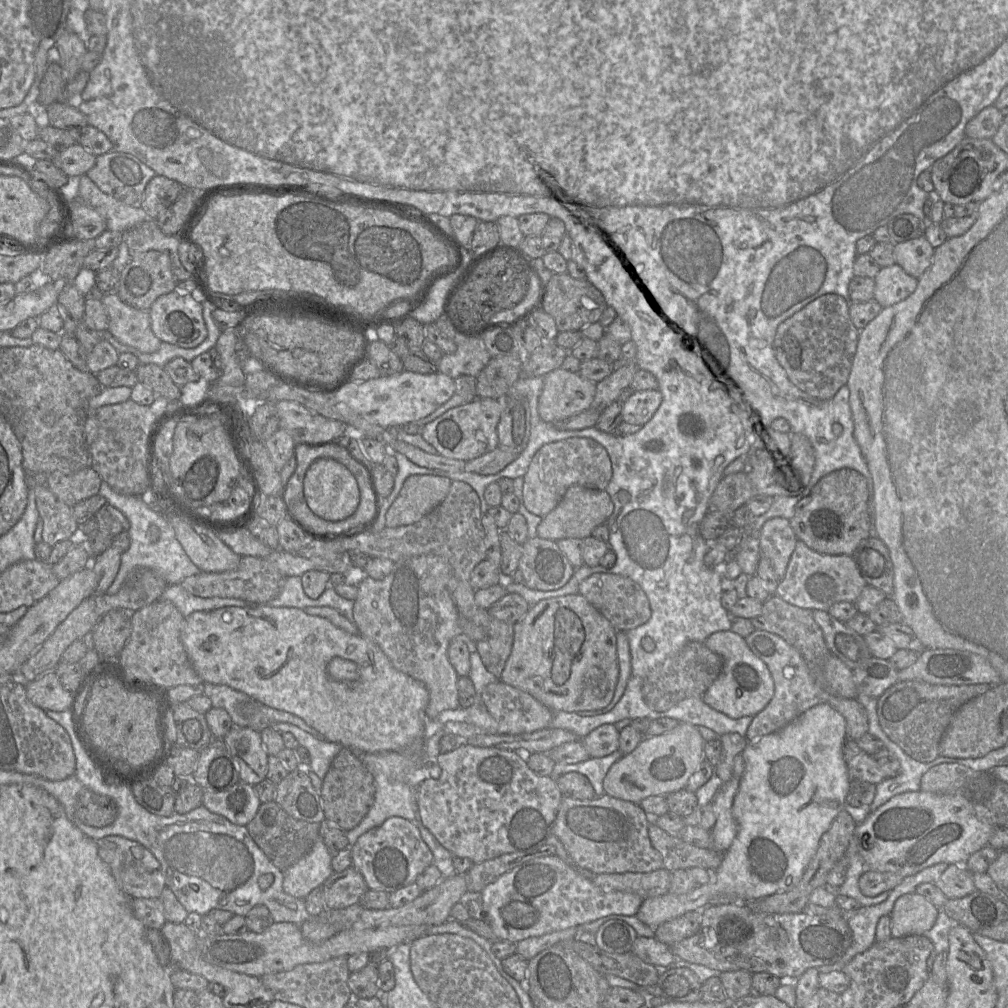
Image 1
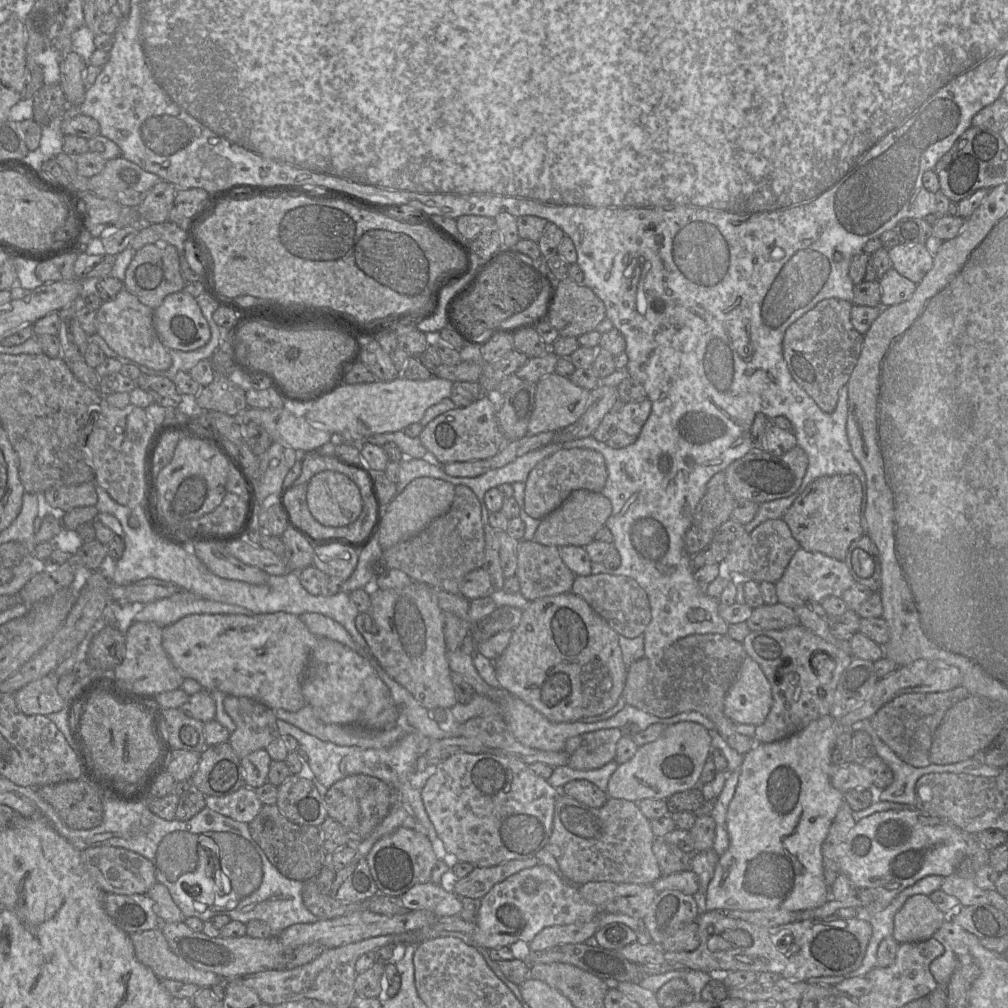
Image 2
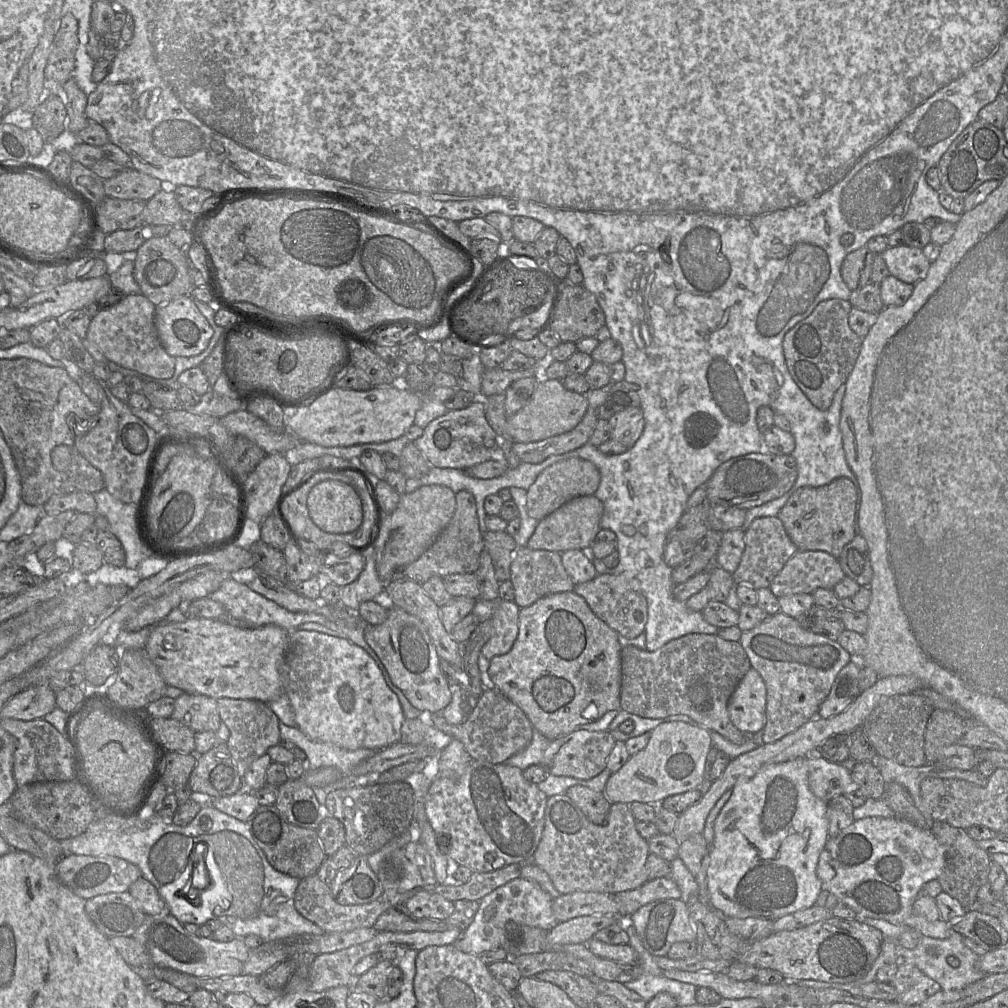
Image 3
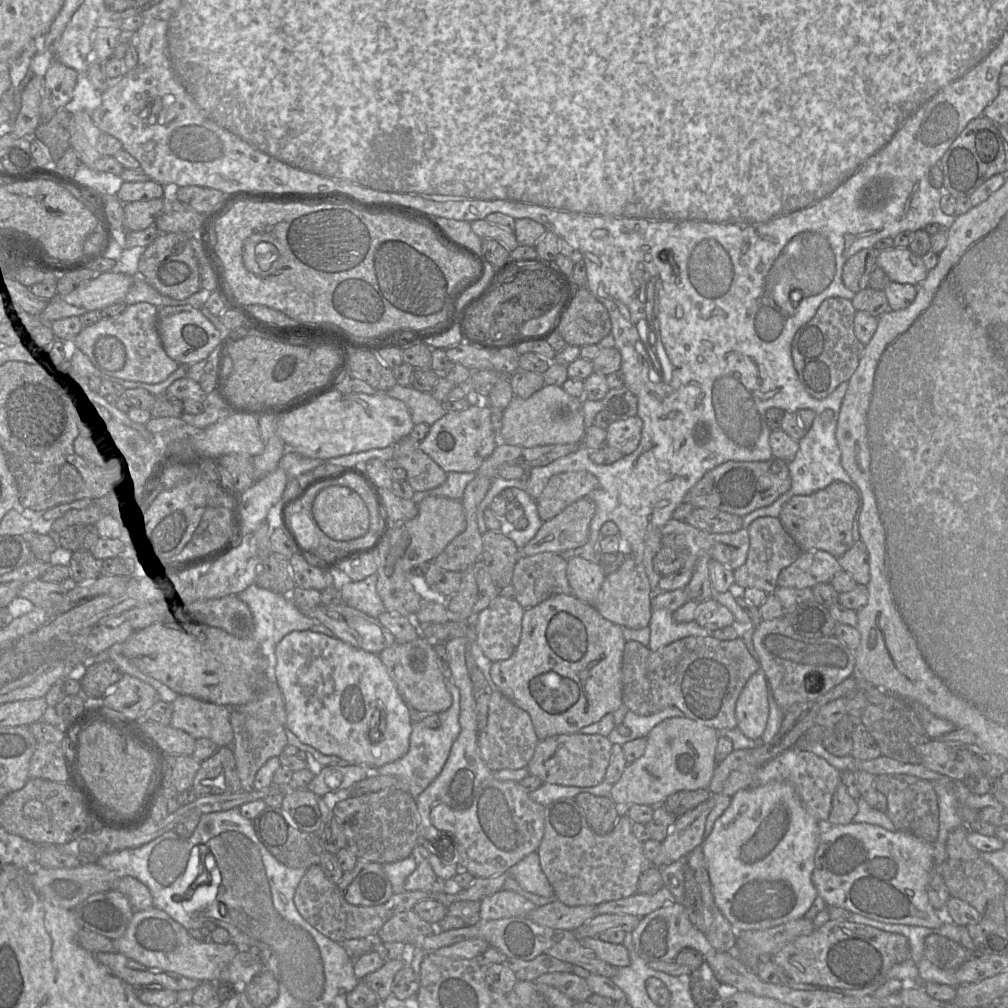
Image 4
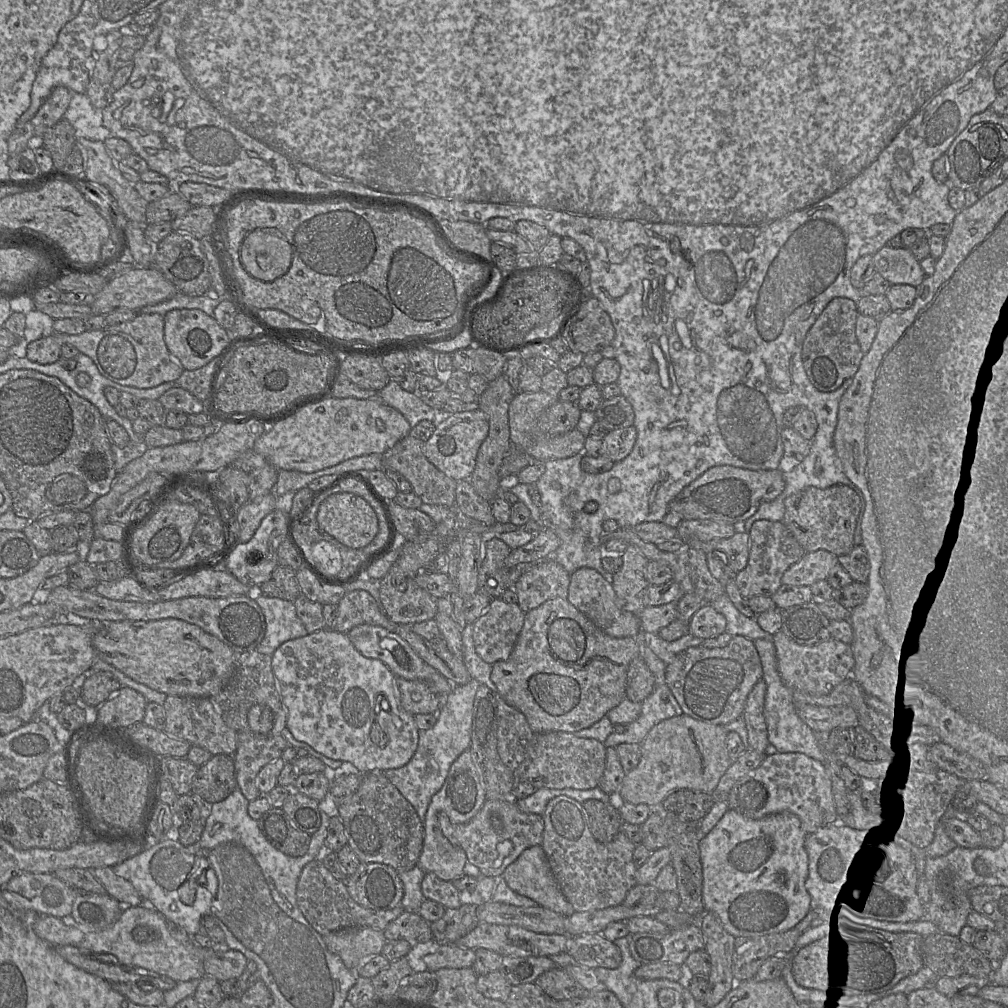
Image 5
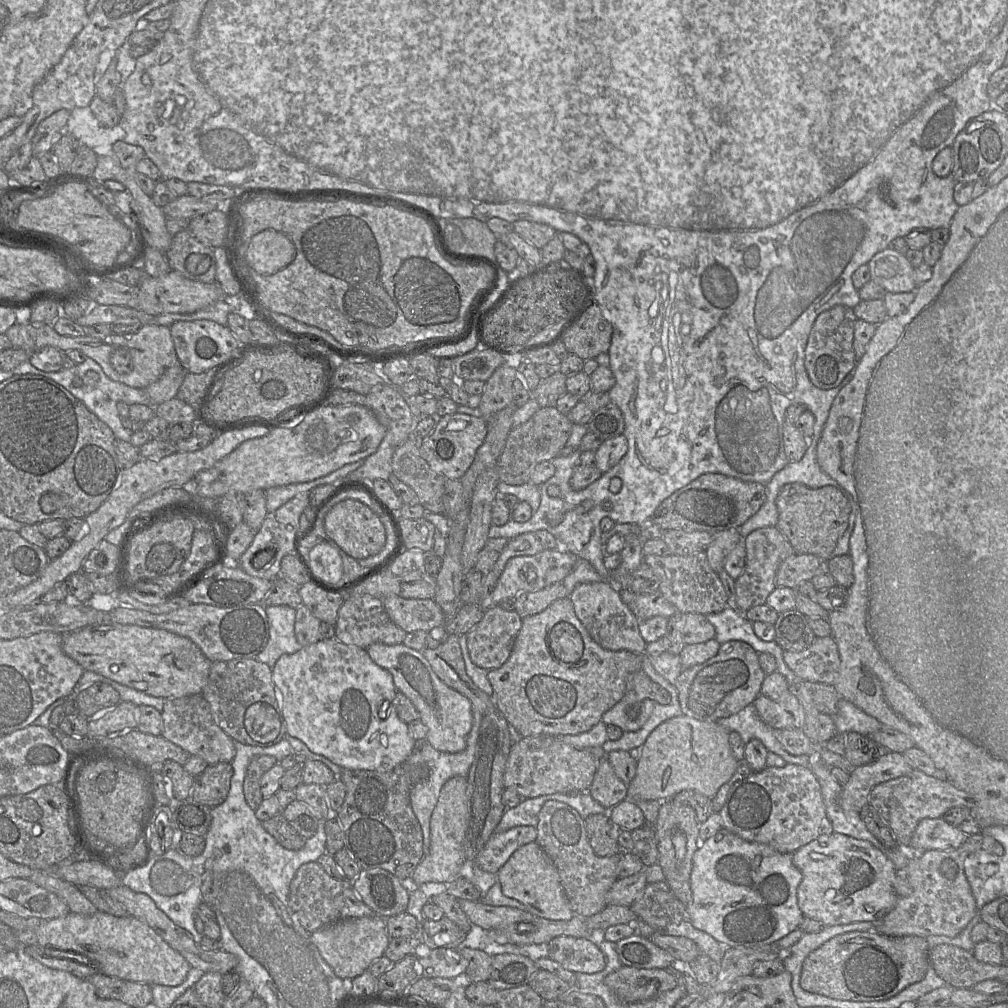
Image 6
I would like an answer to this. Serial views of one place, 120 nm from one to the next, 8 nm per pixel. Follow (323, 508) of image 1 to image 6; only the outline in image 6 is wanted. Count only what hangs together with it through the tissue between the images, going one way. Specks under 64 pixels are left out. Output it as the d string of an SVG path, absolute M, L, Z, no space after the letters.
M351 499L332 507L325 516L324 529L329 538L355 559L379 553L386 543L386 529L377 514L366 504Z

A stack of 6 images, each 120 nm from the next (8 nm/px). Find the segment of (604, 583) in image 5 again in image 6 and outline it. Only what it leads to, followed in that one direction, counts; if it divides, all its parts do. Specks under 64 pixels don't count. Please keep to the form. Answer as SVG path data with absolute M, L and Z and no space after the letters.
M604 580L578 585L570 594L575 613L592 638L603 648L611 651L630 651L646 654L647 642L640 633L640 620L623 601L620 591L611 581Z

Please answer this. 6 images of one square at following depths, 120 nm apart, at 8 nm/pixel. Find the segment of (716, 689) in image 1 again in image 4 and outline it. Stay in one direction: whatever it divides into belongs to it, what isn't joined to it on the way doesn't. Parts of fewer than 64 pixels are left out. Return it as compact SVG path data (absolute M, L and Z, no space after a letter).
M758 670L745 684L735 705L737 728L751 740L759 739L769 715L769 685L764 673Z

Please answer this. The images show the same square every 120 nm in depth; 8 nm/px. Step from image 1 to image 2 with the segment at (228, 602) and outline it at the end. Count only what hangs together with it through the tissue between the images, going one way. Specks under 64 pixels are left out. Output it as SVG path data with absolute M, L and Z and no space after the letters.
M162 598L144 604L142 609L135 615L134 623L151 621L163 628L191 614L254 615L252 611L244 607L208 599L174 601L170 598Z

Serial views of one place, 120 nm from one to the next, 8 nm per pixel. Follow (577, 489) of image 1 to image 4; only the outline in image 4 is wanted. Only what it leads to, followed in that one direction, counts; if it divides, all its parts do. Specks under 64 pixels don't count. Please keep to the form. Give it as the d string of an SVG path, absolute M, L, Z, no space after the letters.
M582 498L551 520L544 522L520 556L534 556L541 553L570 555L583 547L589 539L595 504L590 498Z

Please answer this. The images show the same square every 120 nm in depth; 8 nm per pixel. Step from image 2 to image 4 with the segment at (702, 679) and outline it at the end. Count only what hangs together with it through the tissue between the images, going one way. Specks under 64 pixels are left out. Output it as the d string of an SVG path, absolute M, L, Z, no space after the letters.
M689 636L657 651L626 642L622 659L622 703L629 711L648 716L674 706L684 716L714 728L737 726L735 705L749 678L760 669L741 637L721 641L711 636Z

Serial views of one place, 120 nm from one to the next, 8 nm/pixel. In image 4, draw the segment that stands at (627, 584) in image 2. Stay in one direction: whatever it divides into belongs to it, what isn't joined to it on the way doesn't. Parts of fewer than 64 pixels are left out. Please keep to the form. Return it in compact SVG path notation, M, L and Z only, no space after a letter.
M627 555L621 568L606 576L594 607L604 619L611 623L621 628L639 630L649 625L652 613L651 599L652 589L644 567L634 557Z

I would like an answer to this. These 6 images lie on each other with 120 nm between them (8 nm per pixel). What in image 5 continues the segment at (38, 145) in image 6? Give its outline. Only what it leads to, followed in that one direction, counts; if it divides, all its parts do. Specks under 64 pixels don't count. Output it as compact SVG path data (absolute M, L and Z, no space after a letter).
M58 86L52 90L49 98L31 120L34 127L35 140L36 138L42 138L49 128L64 117L73 93L72 90L64 86Z

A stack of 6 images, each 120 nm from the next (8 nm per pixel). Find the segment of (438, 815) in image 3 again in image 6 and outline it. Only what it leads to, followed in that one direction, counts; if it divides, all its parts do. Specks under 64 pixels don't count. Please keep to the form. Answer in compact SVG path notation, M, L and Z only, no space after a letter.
M517 826L505 832L495 832L474 863L483 871L497 873L518 848L536 841L536 838L537 829L533 826Z

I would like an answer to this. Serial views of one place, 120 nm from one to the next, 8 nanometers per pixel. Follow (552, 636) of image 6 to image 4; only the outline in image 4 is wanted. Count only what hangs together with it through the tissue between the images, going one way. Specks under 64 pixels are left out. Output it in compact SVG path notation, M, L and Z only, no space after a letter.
M555 595L533 608L525 609L521 639L516 651L507 660L492 663L490 675L498 690L530 715L539 740L556 735L575 734L581 728L598 722L606 714L613 713L622 705L622 659L626 642L622 628L604 619L593 605L583 602L573 595Z

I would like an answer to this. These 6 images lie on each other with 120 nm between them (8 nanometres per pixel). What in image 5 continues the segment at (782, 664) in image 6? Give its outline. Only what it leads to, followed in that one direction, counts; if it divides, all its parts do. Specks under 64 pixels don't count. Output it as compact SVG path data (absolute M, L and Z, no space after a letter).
M726 593L711 605L726 618L726 632L731 636L743 636L751 640L762 638L772 640L772 635L764 631L756 619L747 618L736 609Z

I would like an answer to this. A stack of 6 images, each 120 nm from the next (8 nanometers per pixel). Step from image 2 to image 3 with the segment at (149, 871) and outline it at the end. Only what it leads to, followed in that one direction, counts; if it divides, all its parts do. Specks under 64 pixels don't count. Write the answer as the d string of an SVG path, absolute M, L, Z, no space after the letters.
M67 855L56 863L56 873L63 885L85 900L107 893L126 892L142 877L136 865L113 856Z

